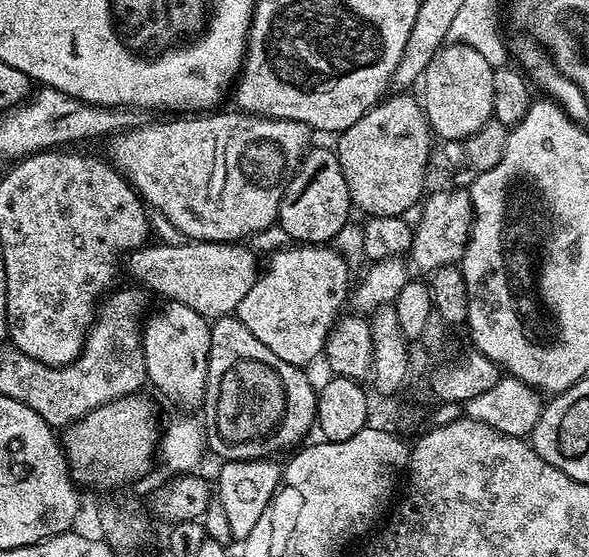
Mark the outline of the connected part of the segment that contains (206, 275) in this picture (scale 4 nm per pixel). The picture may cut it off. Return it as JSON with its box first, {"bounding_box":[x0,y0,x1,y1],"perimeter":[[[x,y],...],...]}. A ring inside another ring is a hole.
{"bounding_box":[125,240,261,318],"perimeter":[[[197,240],[184,242],[179,245],[151,242],[130,253],[125,260],[125,268],[131,271],[131,276],[136,285],[142,286],[148,293],[163,296],[164,301],[176,300],[189,310],[197,310],[197,314],[208,318],[229,316],[234,313],[236,306],[253,290],[253,282],[261,274],[261,264],[255,261],[255,256],[239,242],[208,242]]]}

